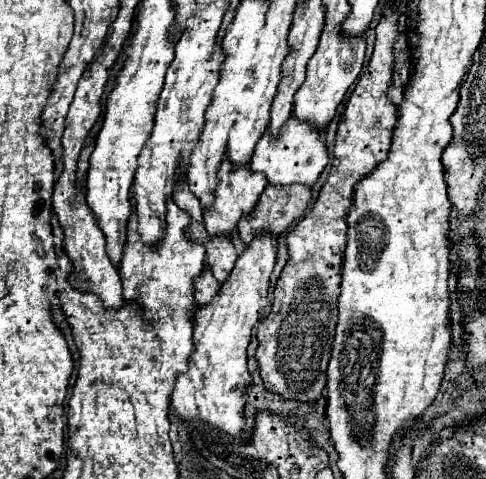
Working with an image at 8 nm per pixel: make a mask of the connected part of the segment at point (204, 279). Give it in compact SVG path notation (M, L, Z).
M205 270L197 280L195 280L195 300L199 306L205 306L207 302L211 304L215 294L219 292L219 282L213 278L209 270Z

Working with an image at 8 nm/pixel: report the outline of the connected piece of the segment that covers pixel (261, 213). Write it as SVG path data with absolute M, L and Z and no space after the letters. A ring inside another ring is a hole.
M267 184L255 210L241 218L237 226L239 238L245 246L249 246L257 236L283 234L293 220L305 214L309 200L311 190L307 186L295 184L289 188L279 188Z

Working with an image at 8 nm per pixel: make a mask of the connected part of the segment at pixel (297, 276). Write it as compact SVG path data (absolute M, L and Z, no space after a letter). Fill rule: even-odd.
M385 10L375 28L377 42L367 70L351 92L343 118L337 126L333 166L311 212L289 232L289 262L283 268L269 316L257 328L257 362L269 392L295 402L317 402L325 388L325 370L337 324L337 296L341 282L341 262L347 244L347 214L353 204L355 184L387 158L397 108L387 98L393 72L393 44L397 38L397 14Z

